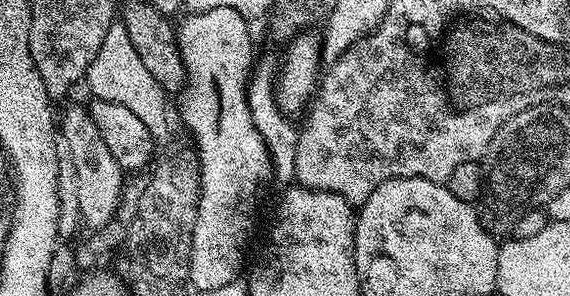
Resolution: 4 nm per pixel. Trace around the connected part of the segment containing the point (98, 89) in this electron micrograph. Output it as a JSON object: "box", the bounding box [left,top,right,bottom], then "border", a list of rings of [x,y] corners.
{"box":[84,20,167,136],"border":[[[120,20],[113,21],[108,29],[95,60],[85,73],[84,81],[89,82],[90,95],[93,98],[111,100],[115,104],[123,104],[123,108],[131,108],[131,112],[135,112],[135,116],[139,116],[139,120],[147,124],[154,136],[161,136],[164,132],[167,95],[155,80],[155,76],[151,76],[151,72],[143,68],[143,60],[139,60],[139,52],[135,52],[131,36],[127,36],[127,28]]]}

